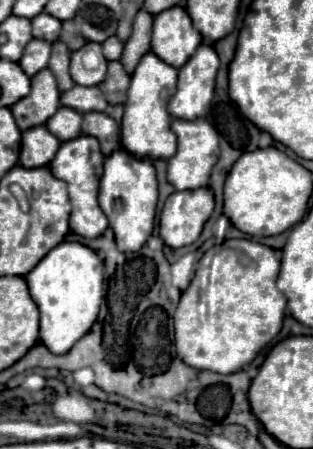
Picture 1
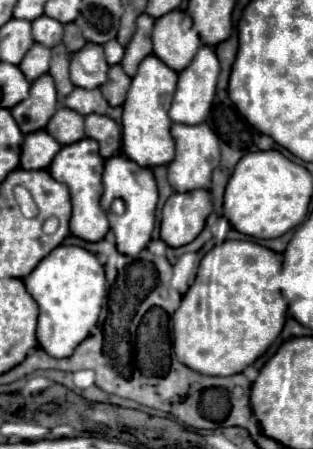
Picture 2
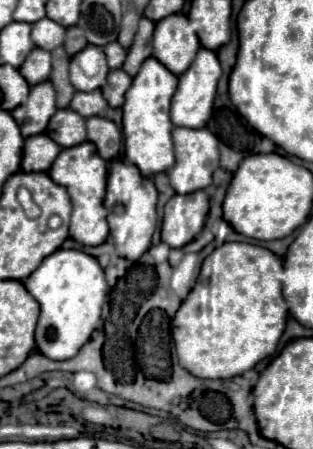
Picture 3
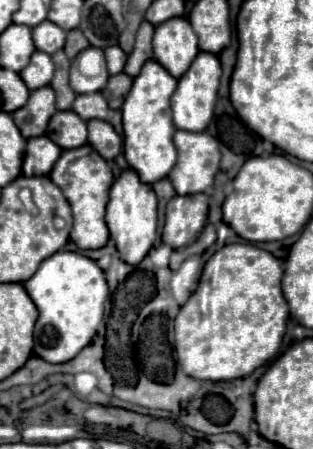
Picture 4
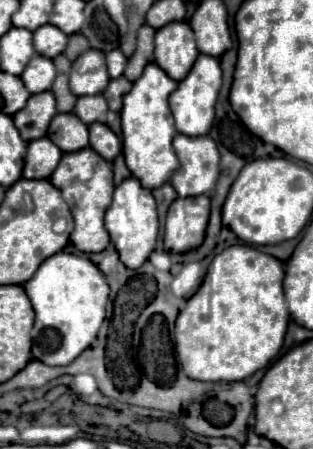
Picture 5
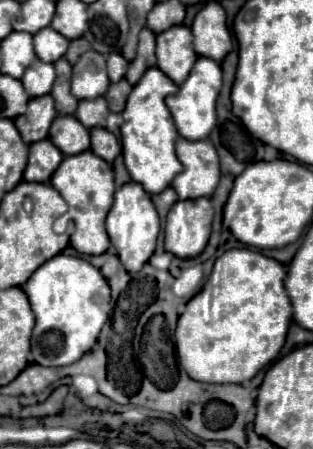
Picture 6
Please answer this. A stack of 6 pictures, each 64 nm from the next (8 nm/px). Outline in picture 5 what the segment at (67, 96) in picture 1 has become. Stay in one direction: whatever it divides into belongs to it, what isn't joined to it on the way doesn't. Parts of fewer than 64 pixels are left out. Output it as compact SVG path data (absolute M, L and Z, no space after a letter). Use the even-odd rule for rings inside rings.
M102 94L96 96L80 96L74 108L74 114L84 122L84 124L92 124L92 122L106 122L106 114L108 114L108 104L104 100Z

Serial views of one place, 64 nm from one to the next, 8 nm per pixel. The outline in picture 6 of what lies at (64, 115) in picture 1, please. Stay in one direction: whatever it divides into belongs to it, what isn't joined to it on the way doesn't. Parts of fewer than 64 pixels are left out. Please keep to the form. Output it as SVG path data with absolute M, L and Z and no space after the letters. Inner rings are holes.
M58 116L52 122L48 138L64 156L80 154L90 148L90 132L74 116Z

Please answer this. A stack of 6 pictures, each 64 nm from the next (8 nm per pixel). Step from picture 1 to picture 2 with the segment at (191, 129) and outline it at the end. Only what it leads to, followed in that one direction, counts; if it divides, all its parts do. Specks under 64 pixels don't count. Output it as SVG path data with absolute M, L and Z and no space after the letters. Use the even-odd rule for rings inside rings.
M205 122L188 128L186 124L172 126L172 138L176 142L176 158L168 164L168 182L176 192L190 192L196 188L210 188L212 170L220 162L220 138L211 126Z

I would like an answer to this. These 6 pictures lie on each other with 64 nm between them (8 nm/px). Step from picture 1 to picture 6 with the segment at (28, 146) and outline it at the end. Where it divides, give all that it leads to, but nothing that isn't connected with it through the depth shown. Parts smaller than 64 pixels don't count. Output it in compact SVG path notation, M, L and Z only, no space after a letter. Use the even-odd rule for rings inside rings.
M40 140L40 144L30 144L30 160L24 170L24 180L48 184L62 158L64 158L62 152L50 140Z

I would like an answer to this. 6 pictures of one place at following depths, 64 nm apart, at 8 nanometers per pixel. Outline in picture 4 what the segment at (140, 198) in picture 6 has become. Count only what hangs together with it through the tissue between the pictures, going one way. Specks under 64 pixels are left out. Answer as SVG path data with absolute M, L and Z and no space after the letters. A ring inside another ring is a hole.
M126 170L114 180L110 202L106 208L106 224L110 230L110 238L114 240L116 250L126 264L138 266L142 258L148 254L148 250L154 246L158 226L157 203L152 186L140 182L134 170Z

